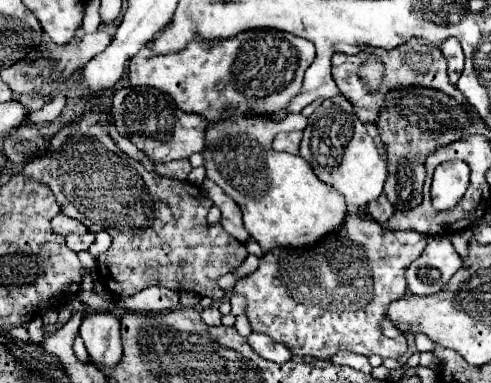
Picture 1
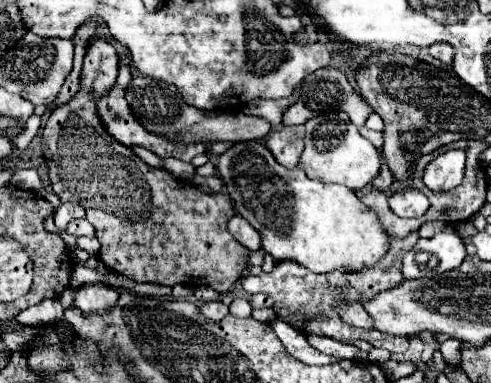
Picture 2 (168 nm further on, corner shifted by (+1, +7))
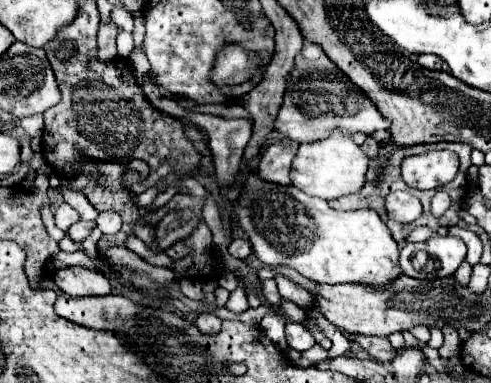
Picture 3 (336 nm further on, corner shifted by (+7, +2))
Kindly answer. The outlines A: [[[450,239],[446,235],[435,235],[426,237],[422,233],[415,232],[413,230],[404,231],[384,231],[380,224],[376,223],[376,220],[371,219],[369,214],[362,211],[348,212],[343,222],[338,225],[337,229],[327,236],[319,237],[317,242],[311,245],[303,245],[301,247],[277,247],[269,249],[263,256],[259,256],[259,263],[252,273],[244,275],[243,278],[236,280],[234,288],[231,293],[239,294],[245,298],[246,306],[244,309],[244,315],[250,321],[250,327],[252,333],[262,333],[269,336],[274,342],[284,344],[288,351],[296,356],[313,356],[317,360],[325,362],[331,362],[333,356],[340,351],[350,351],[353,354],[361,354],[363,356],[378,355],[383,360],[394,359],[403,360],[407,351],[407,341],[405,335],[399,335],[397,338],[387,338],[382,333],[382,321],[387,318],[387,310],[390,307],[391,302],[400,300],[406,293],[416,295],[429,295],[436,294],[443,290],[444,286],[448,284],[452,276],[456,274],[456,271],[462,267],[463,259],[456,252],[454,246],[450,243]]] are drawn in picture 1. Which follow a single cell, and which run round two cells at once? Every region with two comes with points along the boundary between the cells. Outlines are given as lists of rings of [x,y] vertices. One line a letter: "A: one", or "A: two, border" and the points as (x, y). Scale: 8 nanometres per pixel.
A: two, border (427, 237), (423, 250), (407, 267), (405, 280), (408, 291)

